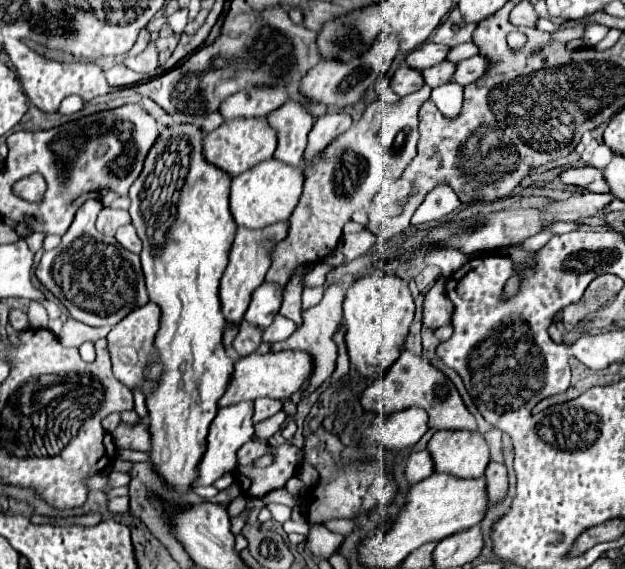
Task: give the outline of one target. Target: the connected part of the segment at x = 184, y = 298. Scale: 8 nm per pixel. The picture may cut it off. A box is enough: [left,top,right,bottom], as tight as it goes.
[128,123,236,491]

